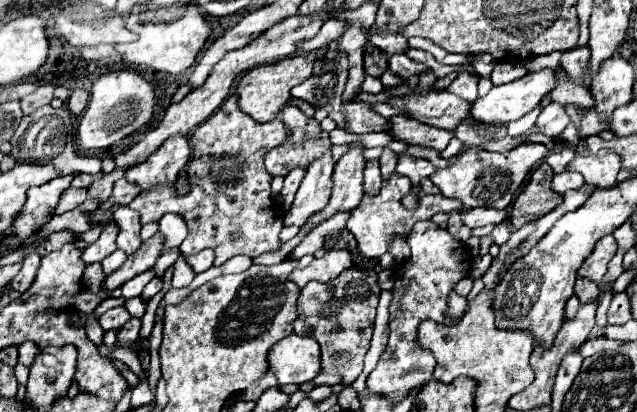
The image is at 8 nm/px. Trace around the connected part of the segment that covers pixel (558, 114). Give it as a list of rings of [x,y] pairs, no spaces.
[[[549,103],[537,119],[537,125],[541,127],[543,135],[549,135],[549,137],[561,133],[567,127],[567,123],[569,123],[567,111],[563,105],[557,105],[557,103]]]

